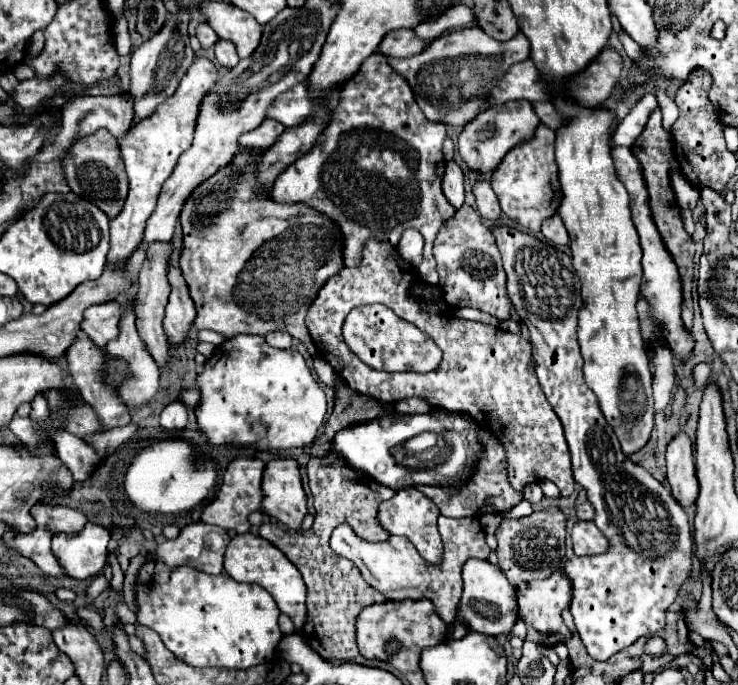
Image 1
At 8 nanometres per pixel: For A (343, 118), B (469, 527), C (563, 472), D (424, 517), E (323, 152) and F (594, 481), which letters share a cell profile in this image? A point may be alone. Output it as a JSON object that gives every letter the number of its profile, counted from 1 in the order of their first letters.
{"A":1,"B":2,"C":3,"D":4,"E":1,"F":5}

